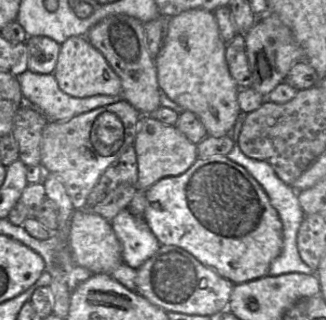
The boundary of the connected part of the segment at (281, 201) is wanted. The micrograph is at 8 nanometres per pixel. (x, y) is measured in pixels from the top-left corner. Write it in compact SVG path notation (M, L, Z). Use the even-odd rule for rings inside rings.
M239 134L233 149L226 157L244 167L263 187L280 220L283 218L285 223L288 223L288 227L293 230L297 246L298 231L304 219L304 212L297 196L298 192L292 186L285 184L270 164L247 157L239 148L238 137Z

